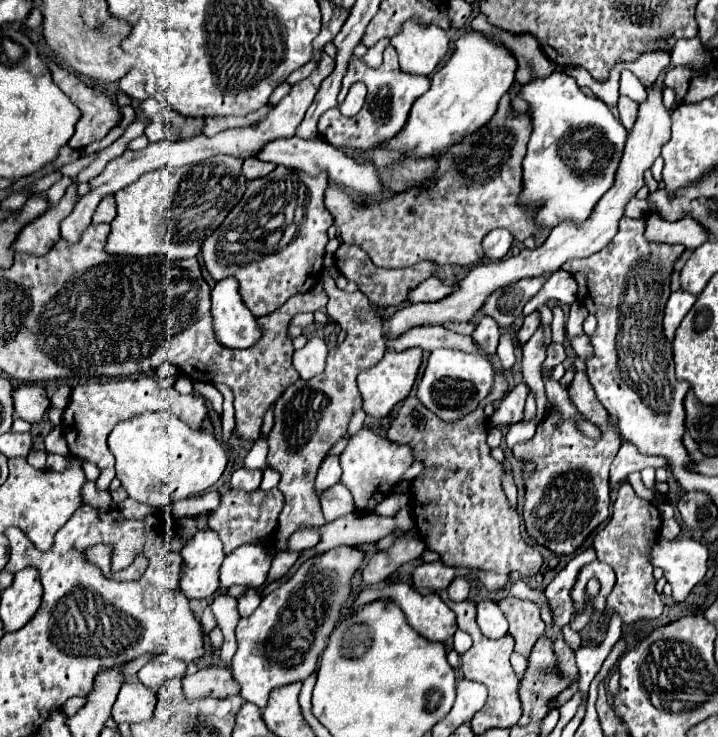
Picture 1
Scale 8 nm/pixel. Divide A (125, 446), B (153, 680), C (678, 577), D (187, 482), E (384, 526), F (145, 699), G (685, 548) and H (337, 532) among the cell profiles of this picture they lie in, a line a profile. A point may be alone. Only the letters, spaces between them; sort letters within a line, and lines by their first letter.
A D
B
C G
E H
F

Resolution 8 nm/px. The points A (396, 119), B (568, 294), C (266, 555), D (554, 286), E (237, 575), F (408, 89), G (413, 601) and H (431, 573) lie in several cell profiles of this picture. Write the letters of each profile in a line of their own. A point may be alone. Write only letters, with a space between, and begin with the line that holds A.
A F
B D
C E
G
H

